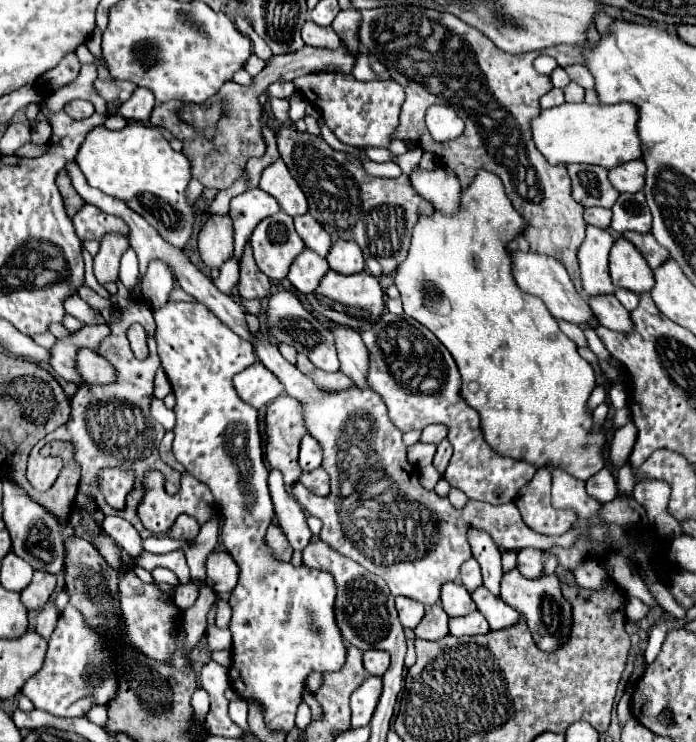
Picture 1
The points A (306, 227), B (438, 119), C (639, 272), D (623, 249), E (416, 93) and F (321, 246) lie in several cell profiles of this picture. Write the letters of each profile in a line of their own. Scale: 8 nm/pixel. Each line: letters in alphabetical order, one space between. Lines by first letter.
A F
B
C D
E

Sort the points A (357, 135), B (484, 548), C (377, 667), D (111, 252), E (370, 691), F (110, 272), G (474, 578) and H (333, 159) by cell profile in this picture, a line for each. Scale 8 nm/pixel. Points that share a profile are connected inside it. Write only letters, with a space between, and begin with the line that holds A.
A
B
C
D F
E
G
H

